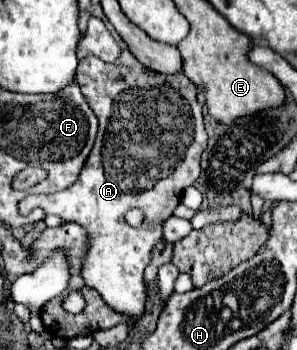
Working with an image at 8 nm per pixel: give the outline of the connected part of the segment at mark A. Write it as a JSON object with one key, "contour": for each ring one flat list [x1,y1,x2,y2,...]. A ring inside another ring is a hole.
{"contour":[[121,44,121,60,107,64,97,56,83,58,77,68,77,84,99,120,99,132,95,146,85,160,85,166,77,178,77,184,49,196,29,196,19,204,21,214,29,214,35,206,43,208,45,214,57,214,67,222,77,222,87,228,91,246,83,264,83,280,87,288,97,290,103,300,129,316,141,318,145,306,145,268,153,244,161,240,161,224,173,214,175,206,181,202,185,188,193,186,201,172,201,154,207,148,209,136,203,128,203,106,197,102,195,86,183,72,161,74,145,68,127,48],[131,208,143,210,143,224,131,228,123,214]]}

